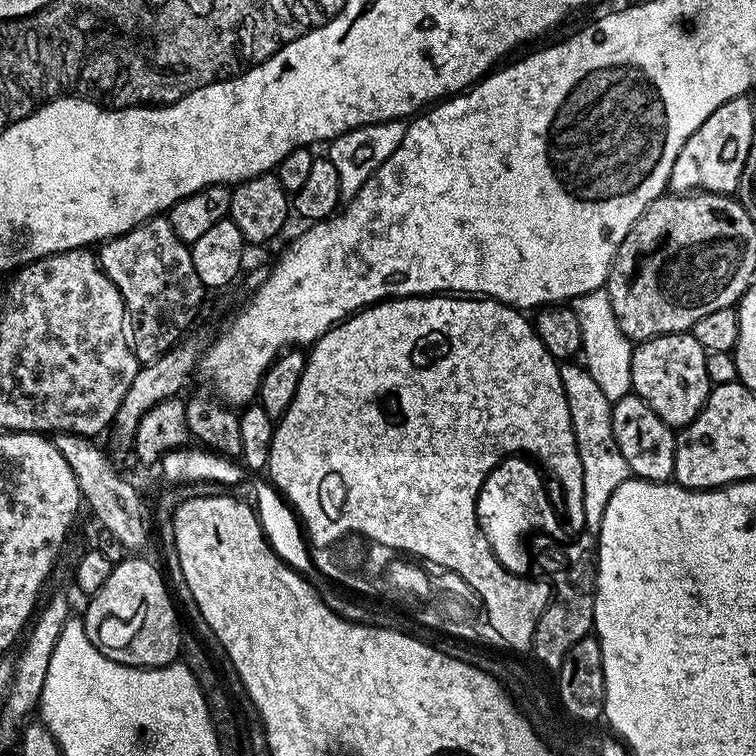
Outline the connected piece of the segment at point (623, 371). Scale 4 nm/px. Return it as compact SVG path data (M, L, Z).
M596 288L575 297L571 301L574 314L578 314L578 326L582 326L582 363L588 369L590 378L598 382L602 394L610 401L621 400L632 392L630 378L630 362L632 361L633 341L622 334L622 326L618 326L618 318L614 318L614 306L610 306L610 298L604 288Z

